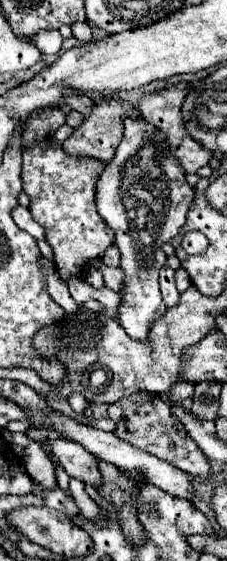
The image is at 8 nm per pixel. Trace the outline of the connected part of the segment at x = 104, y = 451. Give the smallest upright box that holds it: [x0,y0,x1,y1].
[48,412,192,500]

